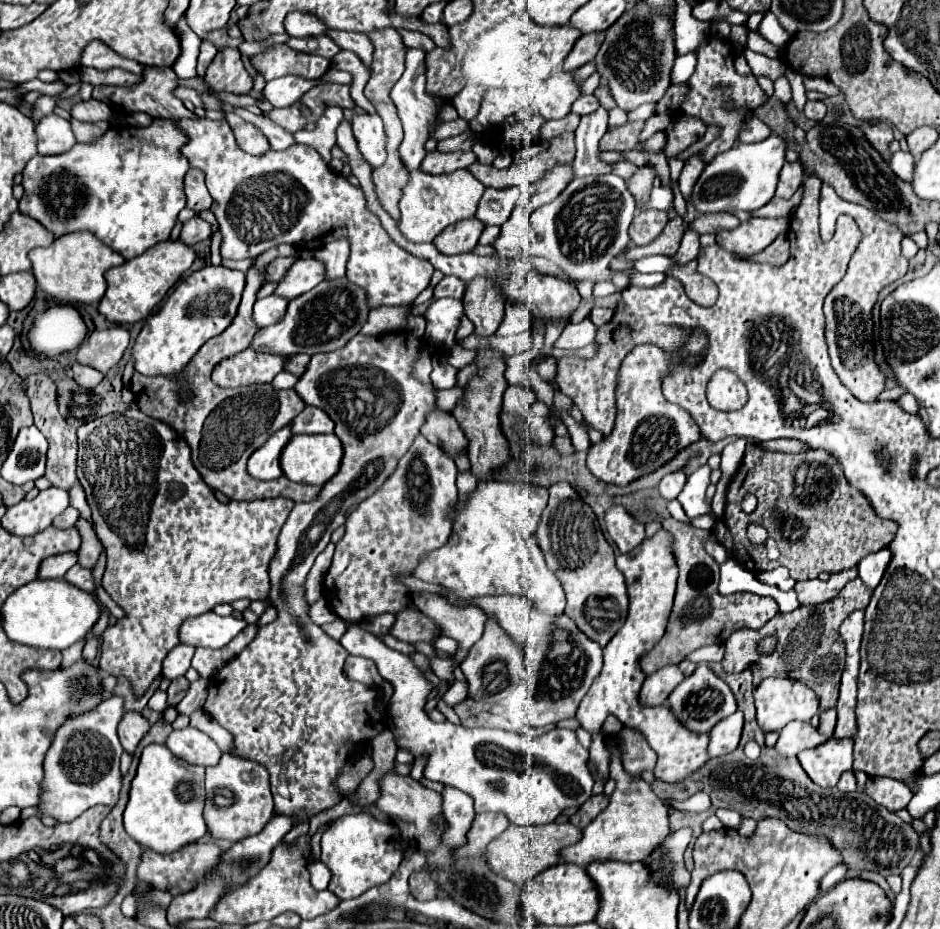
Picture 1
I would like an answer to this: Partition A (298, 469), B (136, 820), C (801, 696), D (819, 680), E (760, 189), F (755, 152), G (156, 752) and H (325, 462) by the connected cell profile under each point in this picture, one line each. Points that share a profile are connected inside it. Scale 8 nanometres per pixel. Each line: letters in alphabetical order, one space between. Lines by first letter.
A H
B G
C
D
E F

